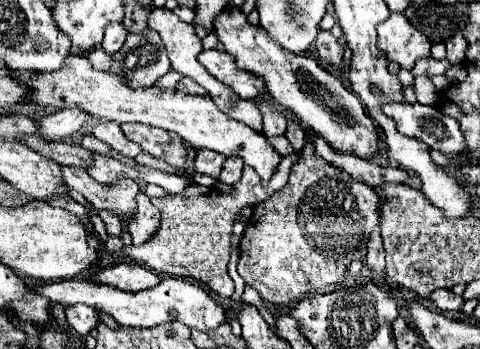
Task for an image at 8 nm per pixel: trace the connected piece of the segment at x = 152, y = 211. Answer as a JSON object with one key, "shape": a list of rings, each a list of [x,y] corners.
{"shape":[[[138,192],[138,208],[134,210],[134,220],[128,224],[128,232],[132,236],[134,244],[146,242],[160,224],[160,210],[150,202],[150,198],[144,192]]]}

